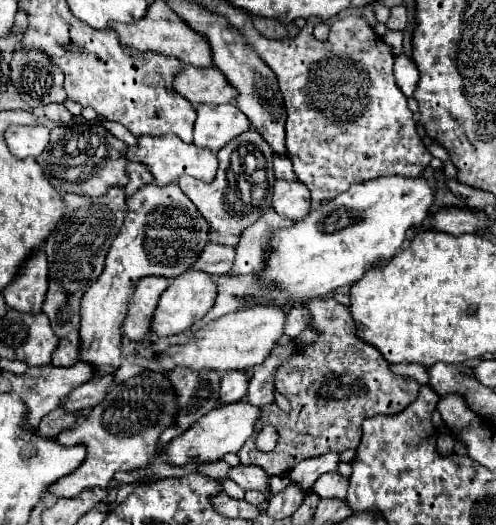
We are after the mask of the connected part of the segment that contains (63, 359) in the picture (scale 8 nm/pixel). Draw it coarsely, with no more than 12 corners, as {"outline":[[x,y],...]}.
{"outline":[[78,332],[58,342],[52,366],[72,366],[78,358]]}

